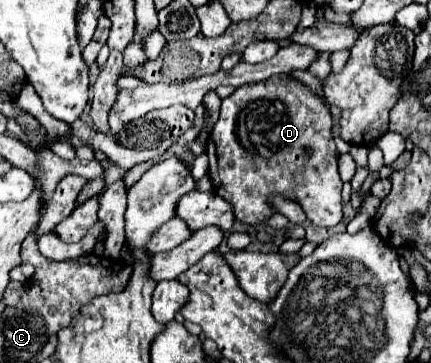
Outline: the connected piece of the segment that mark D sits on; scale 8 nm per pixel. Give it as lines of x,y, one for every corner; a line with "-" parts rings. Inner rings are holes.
289,75
243,85
227,97
223,101
223,115
219,115
207,139
205,153
209,155
209,177
215,193
233,207
233,215
243,223
261,225
271,217
273,209
267,199
275,193
299,203
315,227
333,227
343,217
343,181
337,171
339,155
331,135
329,107
309,87
-
219,147
259,147
259,155
253,155
249,149
243,165
243,155
233,155
233,151
227,155

